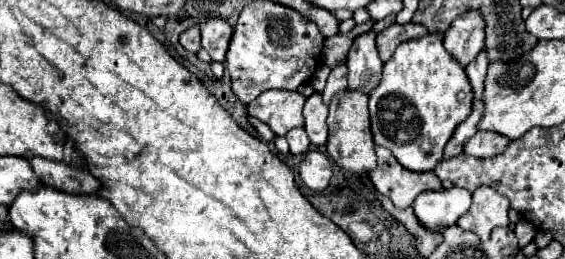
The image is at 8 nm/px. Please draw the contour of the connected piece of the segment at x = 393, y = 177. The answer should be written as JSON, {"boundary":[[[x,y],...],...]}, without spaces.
{"boundary":[[[376,148],[376,156],[378,166],[368,174],[368,178],[382,196],[392,200],[396,208],[410,208],[414,198],[424,190],[444,190],[434,172],[410,172],[402,168],[402,164],[398,164],[398,160],[394,160],[386,148]]]}

